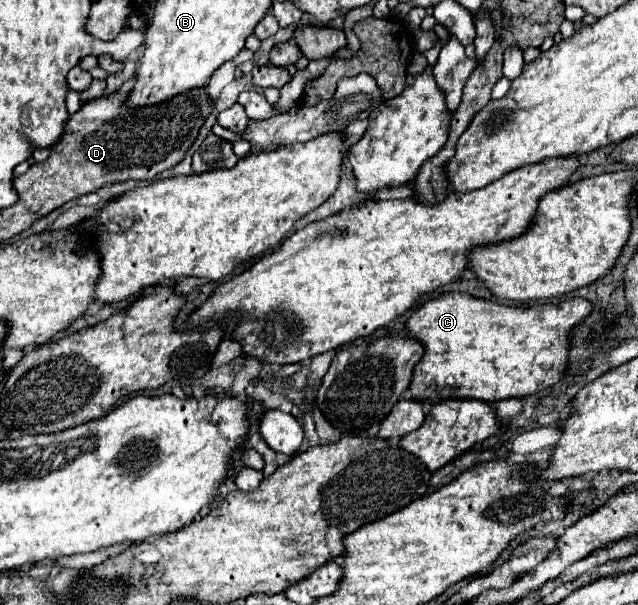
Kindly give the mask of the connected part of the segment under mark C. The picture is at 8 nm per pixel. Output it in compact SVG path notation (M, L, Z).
M444 292L426 304L422 304L404 324L402 334L422 342L424 356L414 366L412 384L408 388L408 398L430 408L442 400L466 398L482 402L498 402L504 398L524 398L536 394L544 388L554 386L568 360L568 334L572 326L582 322L592 310L592 304L584 298L570 298L562 304L534 304L528 308L510 308L490 300L474 298L464 292Z

